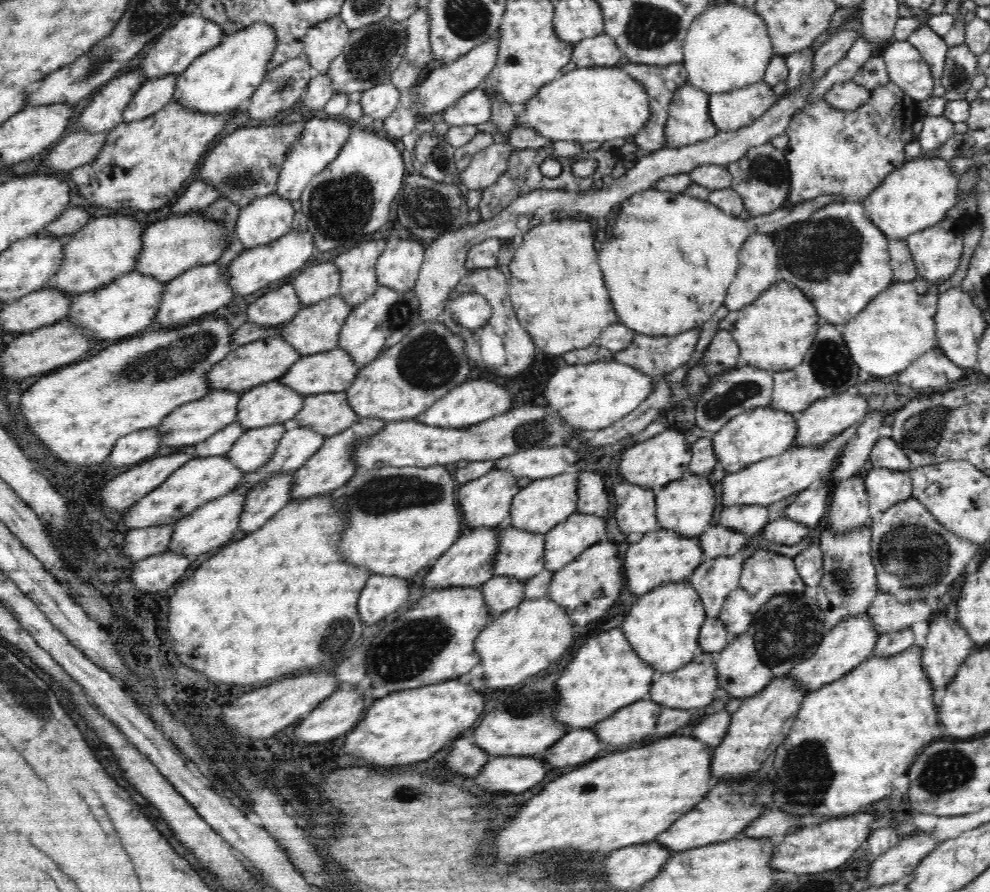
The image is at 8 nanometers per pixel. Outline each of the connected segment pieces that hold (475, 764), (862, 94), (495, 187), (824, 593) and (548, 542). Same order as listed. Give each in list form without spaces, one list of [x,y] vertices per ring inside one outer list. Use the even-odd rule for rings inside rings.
[[[466,736],[452,744],[444,770],[452,772],[452,774],[474,778],[482,770],[484,764],[486,764],[486,752],[482,752],[474,744],[474,736]]]
[[[848,80],[834,84],[824,99],[832,108],[850,112],[864,106],[870,100],[870,90],[858,86],[853,80]]]
[[[552,143],[536,150],[514,149],[508,159],[508,168],[505,169],[504,174],[502,174],[502,176],[500,176],[494,184],[491,184],[488,188],[482,189],[482,196],[478,208],[481,216],[480,220],[488,220],[492,218],[494,215],[502,212],[504,208],[510,206],[512,200],[524,194],[528,194],[529,192],[532,192],[532,190],[548,189],[565,190],[568,192],[584,191],[588,190],[588,188],[593,188],[594,180],[598,178],[602,179],[604,176],[612,174],[612,170],[614,170],[615,167],[612,150],[604,151],[599,149],[598,151],[590,154],[588,158],[595,158],[598,161],[598,168],[596,167],[596,172],[594,171],[592,176],[581,178],[574,175],[574,172],[572,172],[572,164],[574,164],[574,162],[578,162],[580,158],[575,155],[574,158],[562,158],[561,156],[558,156],[553,150]],[[546,158],[553,158],[554,160],[558,160],[558,162],[560,162],[562,169],[558,176],[550,178],[542,175],[542,172],[540,171],[540,164],[542,164]]]
[[[871,523],[854,532],[832,534],[825,529],[820,534],[819,547],[822,549],[822,580],[816,586],[816,597],[821,613],[824,613],[826,630],[834,628],[848,616],[866,613],[874,597],[880,592],[877,588],[876,567],[871,559]]]
[[[571,514],[545,534],[545,569],[554,573],[562,570],[583,550],[596,544],[605,531],[604,517]]]

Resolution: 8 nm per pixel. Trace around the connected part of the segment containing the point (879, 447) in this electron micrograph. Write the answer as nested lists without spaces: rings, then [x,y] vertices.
[[[880,437],[871,450],[869,467],[907,472],[910,470],[911,462],[892,437]]]

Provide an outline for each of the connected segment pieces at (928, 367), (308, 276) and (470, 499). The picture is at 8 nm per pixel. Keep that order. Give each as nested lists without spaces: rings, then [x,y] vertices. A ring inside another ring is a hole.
[[[935,348],[916,358],[904,372],[899,372],[894,382],[903,387],[922,390],[922,388],[950,388],[946,384],[962,378],[964,369],[952,363],[944,351]]]
[[[329,260],[300,270],[292,277],[292,283],[303,309],[339,294],[340,273],[333,261]]]
[[[493,468],[488,474],[468,481],[460,487],[457,504],[469,530],[482,527],[494,528],[508,521],[514,495],[521,489],[516,485],[516,479],[509,473]]]

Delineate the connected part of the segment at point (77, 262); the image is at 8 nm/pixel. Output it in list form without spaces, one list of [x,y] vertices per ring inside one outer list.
[[[108,215],[90,220],[67,238],[63,246],[63,261],[54,278],[45,284],[66,294],[90,292],[110,284],[133,270],[142,248],[143,230],[140,222],[127,215]]]

